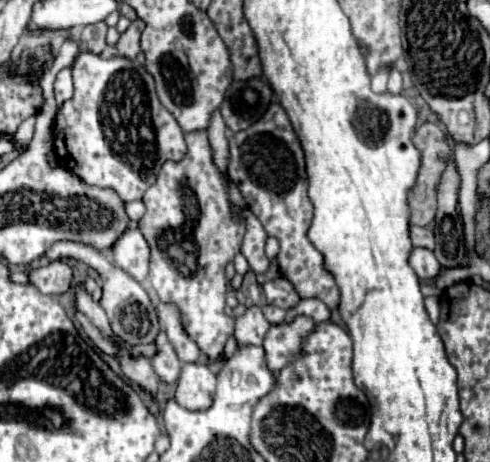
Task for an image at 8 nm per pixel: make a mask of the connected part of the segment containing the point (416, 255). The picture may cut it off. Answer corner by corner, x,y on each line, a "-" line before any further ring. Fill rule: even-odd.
414,249
410,255
410,265
416,271
416,275
424,281
432,281
440,275
442,265
438,263
438,259
434,257
434,253
430,249

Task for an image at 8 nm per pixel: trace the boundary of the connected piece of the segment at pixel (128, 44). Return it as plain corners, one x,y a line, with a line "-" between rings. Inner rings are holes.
134,21
126,33
120,35
118,43
116,43
116,55
118,57
126,57
126,59
134,59
140,53
140,33
142,33
142,21

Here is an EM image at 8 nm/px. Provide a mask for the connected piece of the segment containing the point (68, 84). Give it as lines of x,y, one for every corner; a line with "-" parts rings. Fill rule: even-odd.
62,69
56,77
56,83
54,83
54,97
56,97
56,103
58,107
62,107
64,101
68,101
72,97
72,73
70,69

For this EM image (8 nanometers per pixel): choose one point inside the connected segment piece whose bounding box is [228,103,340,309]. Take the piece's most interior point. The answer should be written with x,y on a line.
266,161

